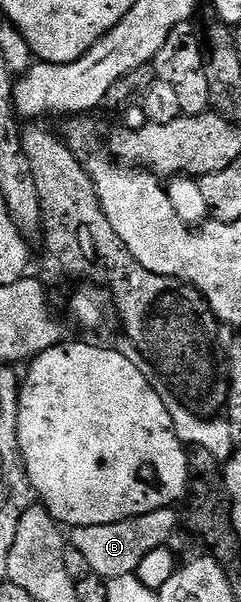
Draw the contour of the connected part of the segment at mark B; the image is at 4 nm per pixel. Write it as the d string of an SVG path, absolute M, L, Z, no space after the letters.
M164 507L155 509L151 513L143 513L139 517L115 521L111 525L87 525L72 528L72 550L83 553L90 572L100 575L106 581L134 574L137 566L143 561L143 557L147 557L147 553L155 553L155 549L166 546L170 542L168 539L176 533L177 515L175 512L173 507Z

